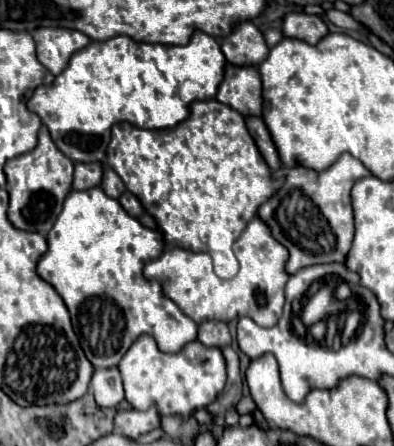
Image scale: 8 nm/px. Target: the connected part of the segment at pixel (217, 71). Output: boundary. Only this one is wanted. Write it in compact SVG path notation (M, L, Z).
M193 31L187 45L151 45L137 43L127 35L117 35L107 41L91 41L87 47L75 51L65 71L59 73L51 85L41 85L33 91L27 109L41 117L63 155L81 163L103 161L113 123L127 121L143 129L171 129L189 117L189 105L193 101L215 97L223 81L223 71L225 55L221 53L219 41L203 31Z

